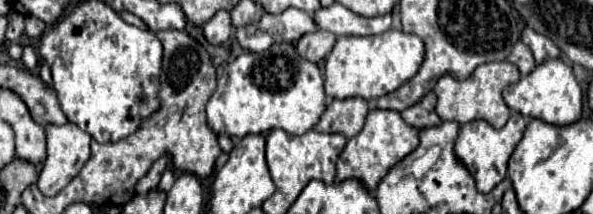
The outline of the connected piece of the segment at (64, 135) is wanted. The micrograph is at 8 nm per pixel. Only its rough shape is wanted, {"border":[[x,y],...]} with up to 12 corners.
{"border":[[74,123],[48,125],[38,179],[58,195],[90,159],[92,137]]}

